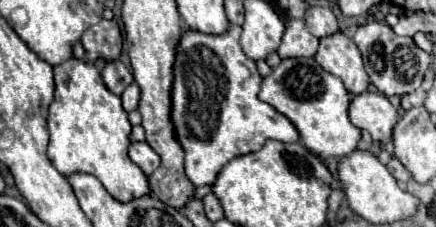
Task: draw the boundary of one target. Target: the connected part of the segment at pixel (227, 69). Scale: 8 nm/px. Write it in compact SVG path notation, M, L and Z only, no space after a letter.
M230 25L222 35L206 35L192 29L184 31L176 45L172 71L172 125L184 151L186 177L194 187L212 185L230 159L258 151L268 139L280 143L300 141L294 123L258 99L262 79L254 61L248 59L240 47L238 25Z

